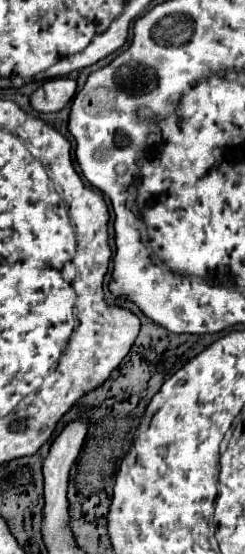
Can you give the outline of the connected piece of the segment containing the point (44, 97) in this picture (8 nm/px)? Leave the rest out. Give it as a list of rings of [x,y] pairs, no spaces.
[[[55,77],[55,79],[49,79],[31,95],[31,105],[41,113],[55,113],[55,111],[61,111],[73,99],[75,91],[77,91],[75,79]]]

